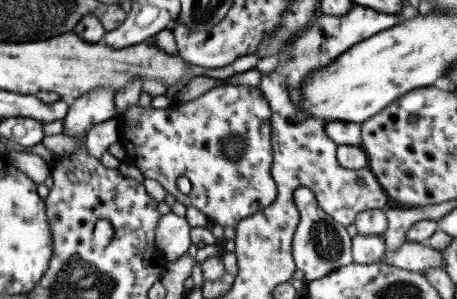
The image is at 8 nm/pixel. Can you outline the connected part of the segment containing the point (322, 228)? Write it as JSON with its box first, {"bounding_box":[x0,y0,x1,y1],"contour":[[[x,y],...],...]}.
{"bounding_box":[291,188,352,283],"contour":[[[297,188],[293,192],[293,201],[299,213],[299,219],[291,239],[291,256],[295,268],[303,274],[304,281],[307,283],[321,278],[329,271],[352,263],[350,238],[345,226],[317,207],[313,192],[309,188]]]}

